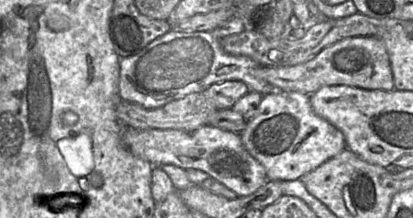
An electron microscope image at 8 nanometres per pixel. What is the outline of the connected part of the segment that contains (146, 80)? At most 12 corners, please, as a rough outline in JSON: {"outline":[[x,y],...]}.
{"outline":[[172,28],[119,60],[119,96],[155,109],[239,80],[276,90],[211,31]]}

